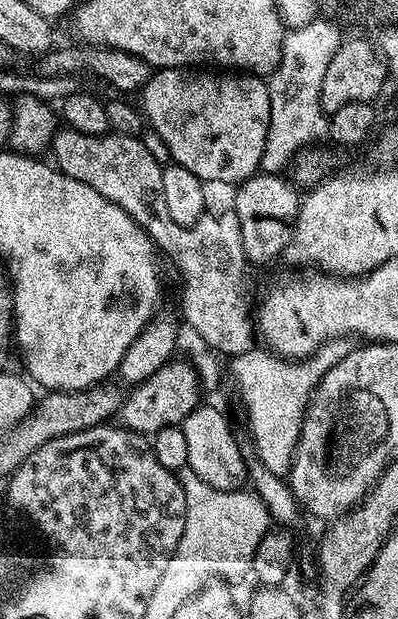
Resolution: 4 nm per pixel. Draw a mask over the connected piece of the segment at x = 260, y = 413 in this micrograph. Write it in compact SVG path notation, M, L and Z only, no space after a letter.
M333 338L320 350L307 358L292 360L280 358L266 348L256 348L236 354L230 359L229 374L235 377L235 386L239 389L239 398L243 401L243 410L247 413L247 430L251 433L256 454L261 458L269 472L280 476L290 475L291 461L299 443L299 433L303 427L303 417L311 395L319 382L345 356L351 353L352 343L346 338Z

